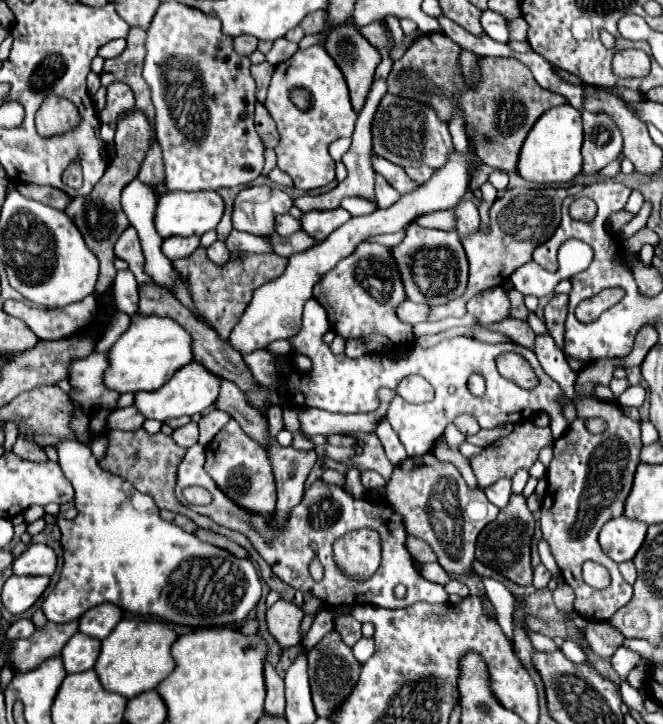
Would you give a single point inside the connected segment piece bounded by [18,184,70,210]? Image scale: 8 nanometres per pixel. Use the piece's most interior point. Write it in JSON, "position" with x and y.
{"position":[53,197]}

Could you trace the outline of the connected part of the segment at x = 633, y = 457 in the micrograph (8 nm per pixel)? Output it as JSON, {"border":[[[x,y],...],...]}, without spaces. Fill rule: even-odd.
{"border":[[[550,334],[536,338],[534,354],[544,368],[544,372],[560,384],[564,396],[576,406],[576,420],[570,422],[568,432],[554,442],[554,458],[548,466],[548,488],[542,500],[542,518],[540,528],[542,536],[550,546],[550,552],[560,568],[560,574],[566,584],[570,584],[576,592],[576,612],[588,620],[610,620],[622,606],[626,606],[632,598],[632,586],[618,572],[618,564],[610,560],[600,544],[598,532],[610,520],[624,514],[624,502],[630,494],[636,466],[640,464],[640,424],[632,418],[624,416],[616,402],[604,402],[596,396],[584,396],[576,392],[576,372],[568,368],[566,358],[556,348]],[[588,418],[602,418],[608,422],[608,430],[604,434],[590,434],[584,426]],[[584,560],[596,560],[608,566],[610,570],[610,586],[608,588],[592,588],[582,580],[580,564]]]}

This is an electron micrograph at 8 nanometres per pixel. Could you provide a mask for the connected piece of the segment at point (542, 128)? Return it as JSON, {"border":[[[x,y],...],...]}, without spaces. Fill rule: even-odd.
{"border":[[[560,104],[544,112],[530,130],[518,162],[518,172],[524,180],[538,184],[562,184],[574,180],[582,172],[582,118],[570,104]]]}

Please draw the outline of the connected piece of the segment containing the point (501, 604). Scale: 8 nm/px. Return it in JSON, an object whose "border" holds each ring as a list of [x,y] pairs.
{"border":[[[482,578],[482,582],[484,582],[484,588],[486,588],[486,596],[490,598],[490,602],[494,604],[494,608],[498,612],[498,624],[500,624],[502,632],[506,632],[506,638],[510,642],[514,642],[512,620],[508,620],[514,614],[514,610],[512,610],[512,604],[516,602],[514,596],[510,594],[510,590],[502,582],[498,582],[494,578]]]}

